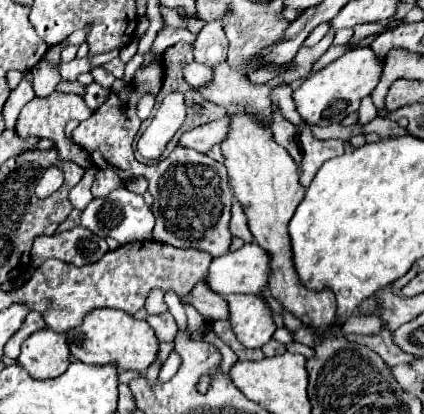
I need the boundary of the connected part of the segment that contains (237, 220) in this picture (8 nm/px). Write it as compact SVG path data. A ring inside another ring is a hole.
M238 199L232 201L230 233L232 233L234 237L244 239L244 241L254 241L254 239L252 239L252 233L250 233L250 229L248 229L248 225L246 225L246 215L244 215L244 211L242 211L242 207L240 207L240 203L238 203Z

